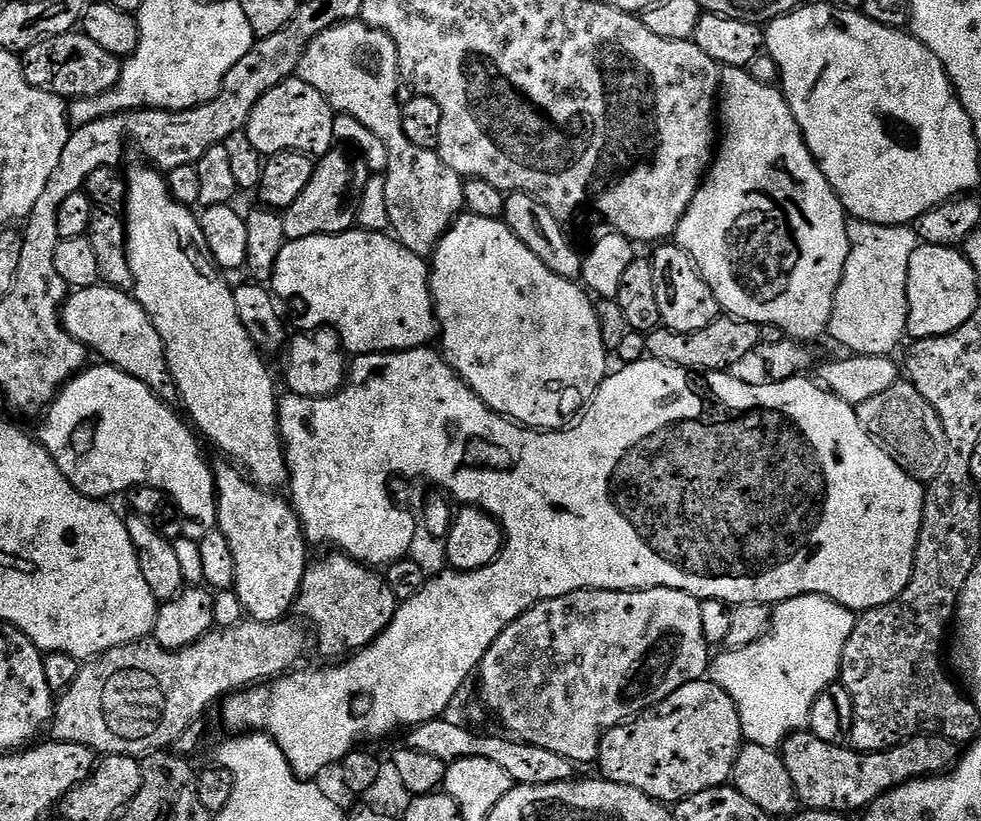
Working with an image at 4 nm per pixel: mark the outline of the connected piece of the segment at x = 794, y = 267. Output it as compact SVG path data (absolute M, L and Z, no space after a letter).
M724 68L720 73L720 91L718 93L719 104L718 104L718 124L722 129L722 135L718 140L718 147L714 152L714 159L705 175L704 183L701 184L700 189L696 191L696 197L694 202L690 202L690 206L686 210L686 214L682 218L682 222L678 226L676 231L674 242L682 250L686 250L686 254L692 256L692 261L695 262L696 268L702 274L702 278L710 286L710 290L714 290L714 298L722 306L726 306L727 311L732 314L750 314L750 318L755 324L773 324L774 326L781 327L787 334L800 334L796 332L824 332L826 325L830 322L832 317L832 311L834 310L834 302L836 301L836 291L840 285L840 279L844 273L844 267L846 266L846 258L850 254L850 246L848 245L848 225L850 223L849 217L846 215L842 202L836 197L835 190L830 186L830 182L826 182L826 178L822 174L822 170L816 164L816 160L810 154L810 150L806 146L804 141L804 132L798 126L798 122L794 118L794 114L790 110L788 105L788 99L784 97L783 91L779 87L773 86L771 84L763 84L758 82L758 78L754 78L748 72L747 68Z

